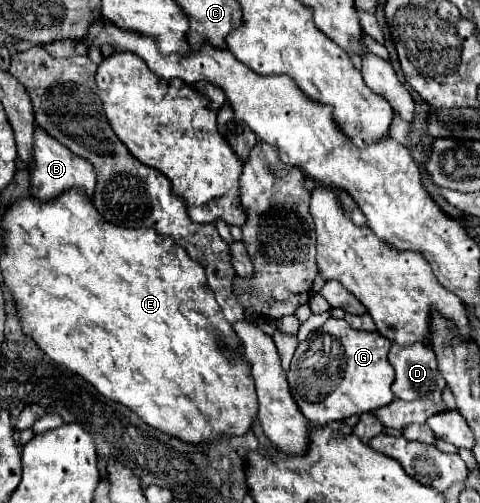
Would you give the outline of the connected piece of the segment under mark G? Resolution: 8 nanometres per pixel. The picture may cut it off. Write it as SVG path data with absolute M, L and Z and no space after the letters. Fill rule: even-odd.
M326 320L324 326L314 330L306 342L298 344L294 358L290 362L288 370L288 382L292 396L296 398L296 404L300 412L308 418L310 424L314 426L324 426L330 422L344 420L354 414L364 414L380 406L388 406L388 402L394 400L394 394L390 390L394 382L394 368L388 362L388 350L392 342L384 338L378 332L360 332L352 330L344 320Z

